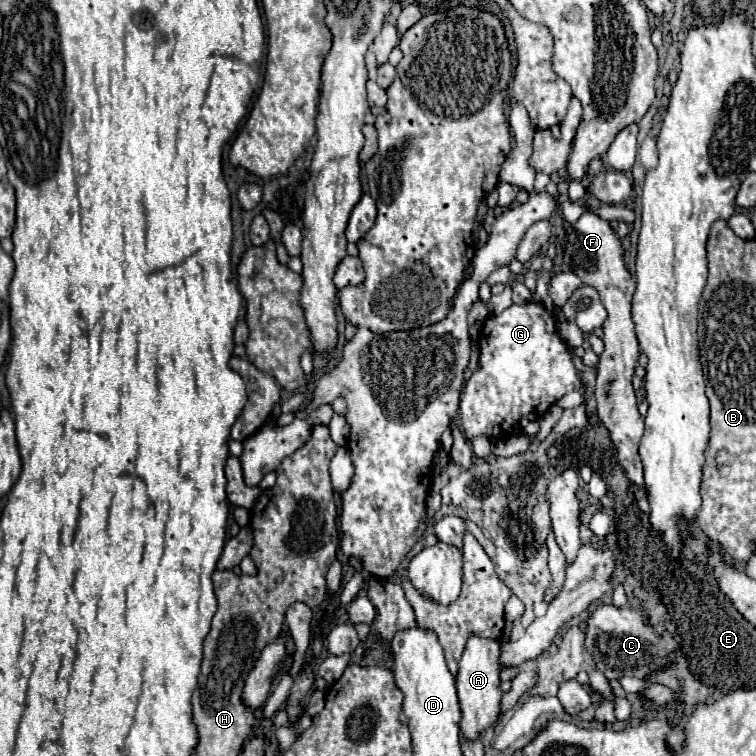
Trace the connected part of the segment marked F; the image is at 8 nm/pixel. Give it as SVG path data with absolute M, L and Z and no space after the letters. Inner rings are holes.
M585 212L575 224L567 226L565 230L565 262L567 266L581 276L581 280L589 286L593 286L605 308L607 308L607 322L603 324L603 344L605 344L605 350L601 354L601 360L599 360L599 374L597 374L597 384L595 384L595 400L597 400L597 414L601 418L601 422L605 424L605 428L609 430L609 436L613 440L613 446L617 450L617 458L629 478L629 482L633 482L635 486L639 486L643 492L647 492L647 488L643 488L643 464L641 464L641 458L639 458L639 442L641 442L641 436L643 436L643 418L641 414L637 412L637 400L635 400L635 392L633 392L633 386L631 386L631 378L633 378L633 372L635 372L635 366L637 366L637 358L641 354L639 350L639 342L637 342L637 336L635 336L635 324L633 324L633 318L631 318L631 296L635 292L635 284L631 280L631 274L627 272L625 264L623 264L623 248L621 248L621 242L617 238L617 234L609 228L609 222L597 218L595 214L589 214Z

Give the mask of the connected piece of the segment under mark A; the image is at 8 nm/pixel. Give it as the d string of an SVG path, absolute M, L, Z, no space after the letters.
M473 634L469 636L465 652L459 660L457 696L461 704L461 734L469 740L477 738L489 726L495 726L495 720L499 718L499 702L503 694L499 688L499 672L501 672L499 652L501 652L499 640L487 640Z

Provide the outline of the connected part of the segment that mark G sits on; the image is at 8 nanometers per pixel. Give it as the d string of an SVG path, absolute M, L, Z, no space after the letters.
M539 302L511 304L501 314L489 316L481 328L479 350L479 368L467 380L459 408L467 440L475 436L507 438L513 426L529 412L543 416L569 390L583 388L567 344L557 334L553 316Z

